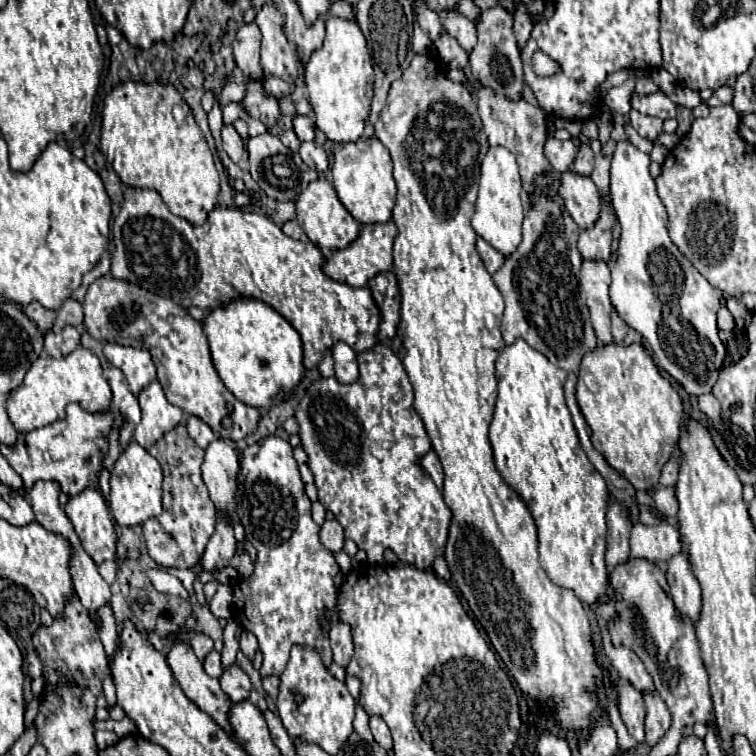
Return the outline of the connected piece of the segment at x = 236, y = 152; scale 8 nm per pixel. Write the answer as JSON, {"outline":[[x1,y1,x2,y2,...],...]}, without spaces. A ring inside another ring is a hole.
{"outline":[[223,126,223,150,229,154,229,158,239,164,243,158,243,140,239,138,239,134,235,132,233,126]]}

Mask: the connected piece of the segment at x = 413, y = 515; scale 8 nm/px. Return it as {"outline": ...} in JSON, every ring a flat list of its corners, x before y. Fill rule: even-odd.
{"outline":[[379,344,373,350,359,352,357,362,359,380,355,384,341,384,337,378,321,378,311,384,295,412,299,436,309,456,307,464,319,490,319,500,335,514,345,530,345,538,351,538,367,552,371,564,381,564,383,552,391,548,403,564,427,570,437,556,443,556,451,522,451,510,443,502,441,490,431,482,431,476,423,466,419,466,419,458,431,450,431,440,413,408,413,388,407,372,393,350,387,344],[375,426,381,426,387,432,385,440,377,442,369,436]]}

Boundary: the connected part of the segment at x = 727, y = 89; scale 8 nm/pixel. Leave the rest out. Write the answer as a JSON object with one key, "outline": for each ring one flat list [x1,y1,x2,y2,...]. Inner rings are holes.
{"outline":[[721,86,721,88,715,90,713,96,711,96,709,100,705,100,704,103,707,104,707,106,721,106,721,104,729,104,731,98,733,98,733,94,735,94,735,90,733,90,731,86]]}

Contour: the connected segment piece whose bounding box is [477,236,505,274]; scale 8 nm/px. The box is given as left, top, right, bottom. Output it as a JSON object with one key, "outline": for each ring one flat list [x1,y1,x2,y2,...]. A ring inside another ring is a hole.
{"outline":[[481,236,477,238,477,252,479,252,479,256,481,256,483,264,485,264,485,270,487,270,489,274,497,272,497,270,501,268,501,264,505,262,505,256,499,254,499,252,497,252,489,242,485,242]]}

